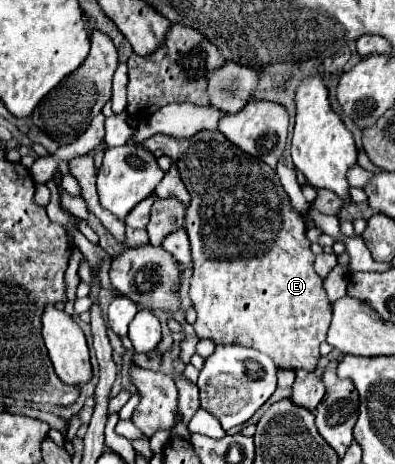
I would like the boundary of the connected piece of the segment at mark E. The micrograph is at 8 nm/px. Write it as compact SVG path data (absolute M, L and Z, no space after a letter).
M198 132L192 138L170 138L156 134L138 146L154 152L162 148L174 160L192 202L186 208L184 228L192 246L194 276L190 298L198 312L194 332L200 340L234 344L268 354L278 368L314 370L320 360L318 346L330 326L330 300L322 288L322 278L314 270L314 254L306 240L304 218L290 206L276 170L234 146L220 132Z

